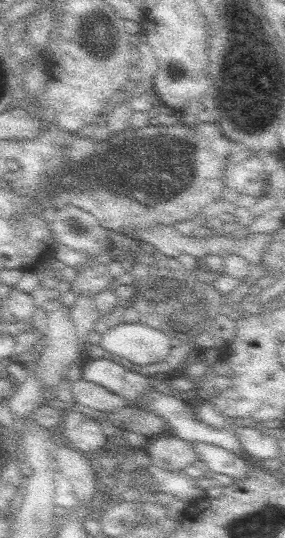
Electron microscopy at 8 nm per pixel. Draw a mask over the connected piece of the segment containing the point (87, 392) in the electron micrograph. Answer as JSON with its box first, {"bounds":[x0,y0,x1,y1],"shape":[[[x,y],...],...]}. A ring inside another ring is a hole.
{"bounds":[70,378,128,412],"shape":[[[86,378],[73,382],[70,389],[74,394],[74,401],[96,411],[118,412],[118,409],[128,404],[122,395]]]}

